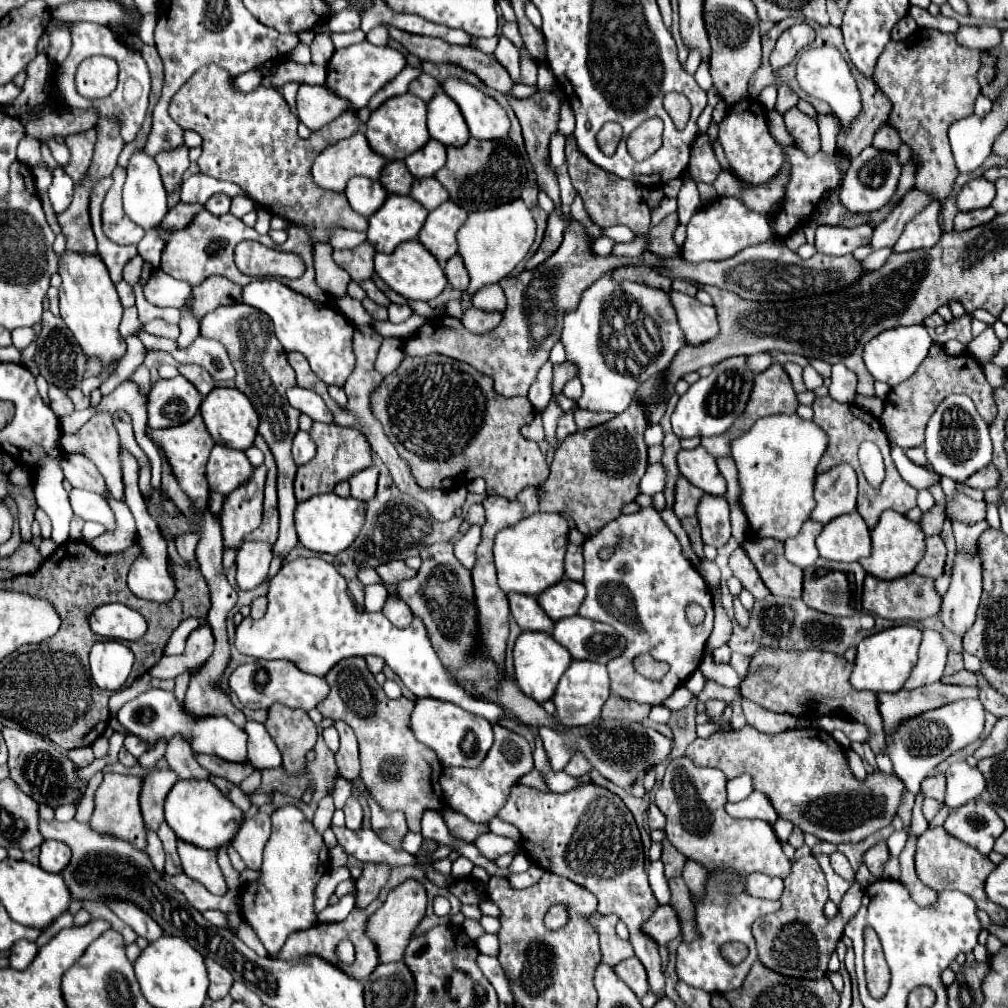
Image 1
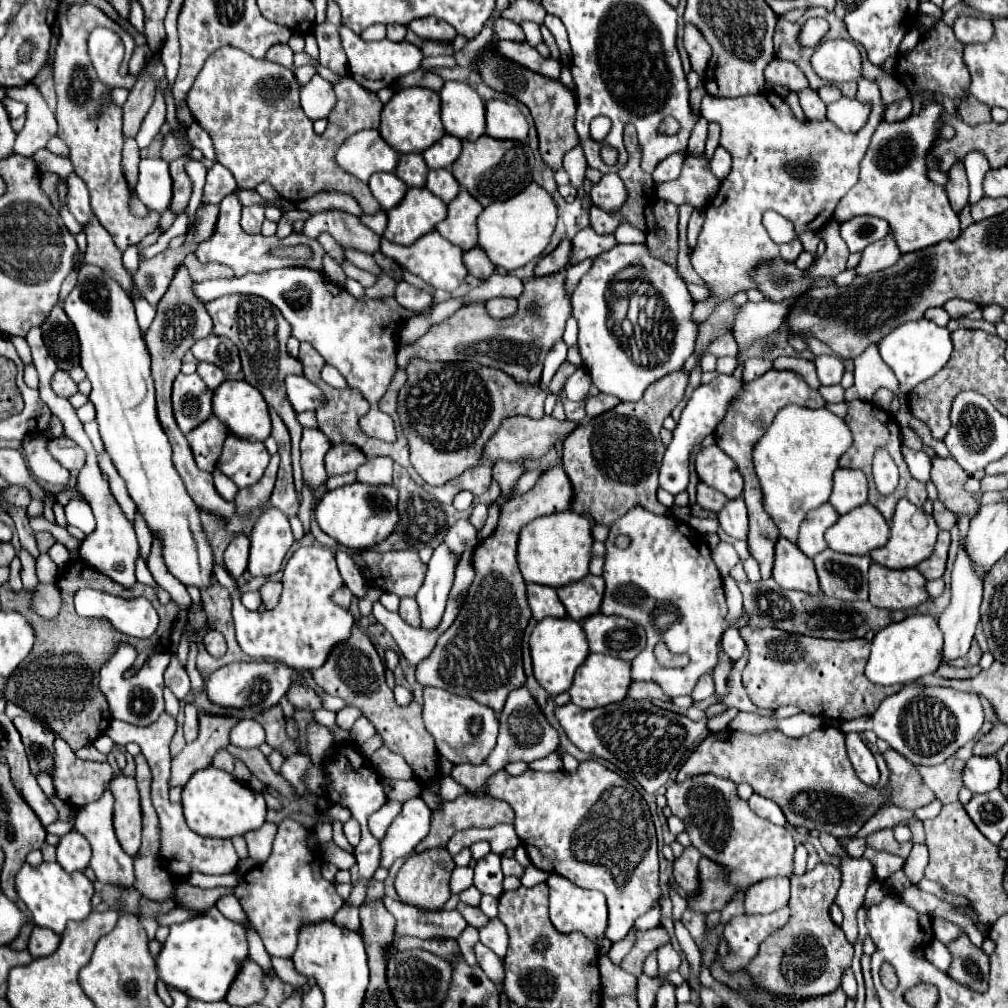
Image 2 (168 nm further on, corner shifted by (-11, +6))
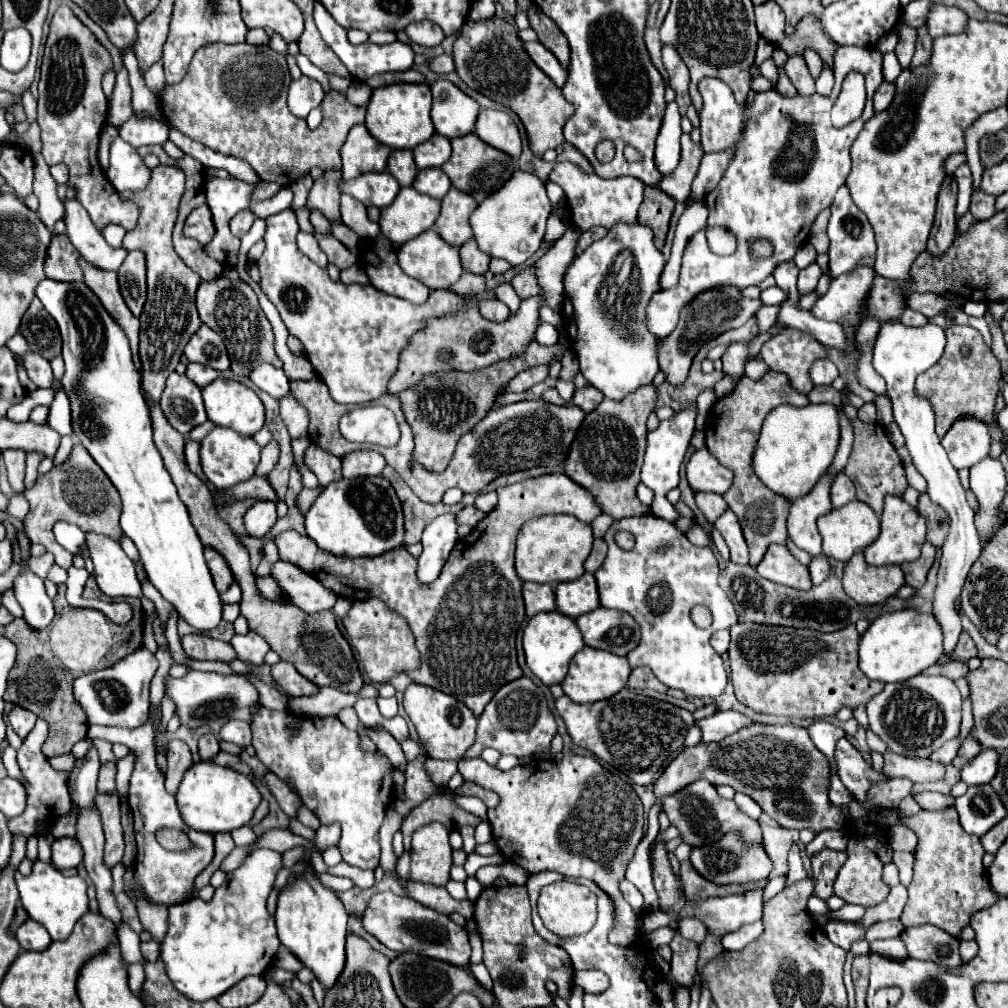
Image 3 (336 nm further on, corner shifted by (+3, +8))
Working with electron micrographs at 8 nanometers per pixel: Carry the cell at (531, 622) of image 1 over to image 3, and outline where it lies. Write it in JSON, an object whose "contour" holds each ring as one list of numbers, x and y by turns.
{"contour":[[526,581,522,585,522,595,524,595,524,605,526,605,528,617,534,617,536,613,542,613,542,611,554,611,556,609,552,585]]}

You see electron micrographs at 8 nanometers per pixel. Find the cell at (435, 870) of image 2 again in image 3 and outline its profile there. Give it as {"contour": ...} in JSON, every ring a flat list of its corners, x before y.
{"contour":[[430,823,412,835,412,849,398,857,396,875,406,881,444,887,450,881,450,867,452,847,448,843,448,829,440,823]]}

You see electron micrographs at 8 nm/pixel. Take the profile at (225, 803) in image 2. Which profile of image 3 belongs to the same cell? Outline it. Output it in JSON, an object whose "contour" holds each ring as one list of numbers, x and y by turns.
{"contour":[[200,761,190,765,190,769,184,773,180,787,176,791,176,801,182,819,190,829,204,833,220,833,248,825,262,797,246,775,230,767,222,767,210,761]]}

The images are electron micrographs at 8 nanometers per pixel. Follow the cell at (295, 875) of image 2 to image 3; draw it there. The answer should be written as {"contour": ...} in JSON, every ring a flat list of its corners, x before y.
{"contour":[[256,849,236,871,228,873,224,885,220,885,220,887,216,889,214,899,212,899,210,903,202,901,200,897,194,897,192,901,182,901,182,903,176,903,176,905,170,905,170,907,168,907,168,931,166,931,166,935,164,935,162,943,160,943,160,959,162,959,164,967,166,967,166,975,170,977,170,981,174,983,174,987,176,987,182,995,186,995,186,997,192,999,192,1001,216,999,216,997,220,997,226,989,230,989,232,985,236,985,240,979,244,979,244,977,248,977,248,975,262,975,264,969,266,969,268,965,272,965,272,959,274,959,274,955,278,953,278,935,276,935,274,917,272,917,272,915,268,913,268,909,266,909,266,899,268,899,270,891,274,889,276,875,278,875,280,869,282,869,282,853,272,851,272,849]]}

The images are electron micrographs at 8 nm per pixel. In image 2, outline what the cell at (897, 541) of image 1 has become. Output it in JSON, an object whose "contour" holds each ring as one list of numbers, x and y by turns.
{"contour":[[900,499,894,511,894,517,890,521,890,539,884,547,874,549,870,555,876,563,888,567,888,569,908,569,908,567,916,567,920,561,924,561,926,557,930,557,934,545,936,545,936,535,938,535,938,525,932,519,932,515,924,513,922,509,918,509,916,505,912,505,906,499]]}

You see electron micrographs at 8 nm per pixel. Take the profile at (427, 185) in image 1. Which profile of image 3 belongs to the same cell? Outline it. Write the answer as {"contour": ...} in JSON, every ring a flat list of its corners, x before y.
{"contour":[[422,169,422,171,418,171,418,175,414,179,414,189,418,193,430,195,440,201,448,193,450,181,442,169]]}

